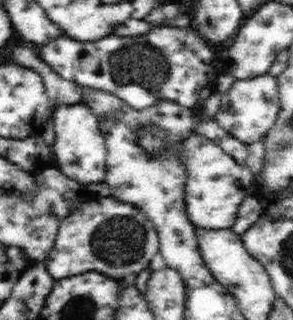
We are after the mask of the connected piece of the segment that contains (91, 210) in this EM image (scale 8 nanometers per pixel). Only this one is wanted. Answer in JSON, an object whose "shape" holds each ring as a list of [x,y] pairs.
{"shape":[[[111,196],[84,200],[59,224],[55,244],[43,258],[47,272],[55,280],[89,271],[113,279],[129,280],[151,264],[159,252],[155,225],[136,206]]]}

